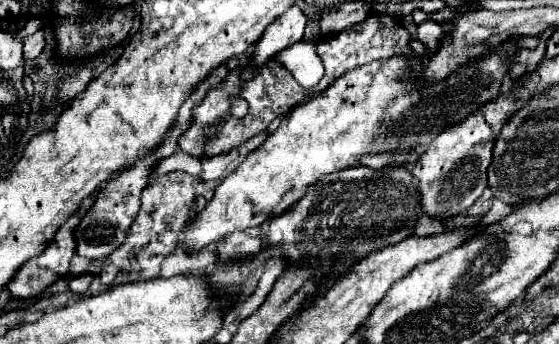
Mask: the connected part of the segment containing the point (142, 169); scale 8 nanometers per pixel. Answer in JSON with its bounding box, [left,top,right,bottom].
[75,67,227,261]

